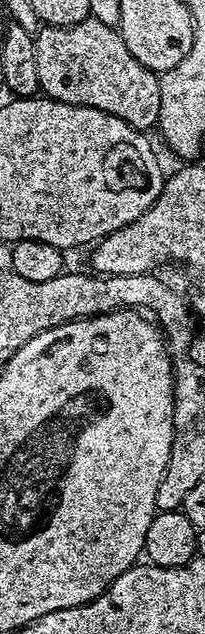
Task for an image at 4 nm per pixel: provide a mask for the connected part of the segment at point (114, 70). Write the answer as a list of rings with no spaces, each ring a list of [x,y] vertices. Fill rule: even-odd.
[[[98,16],[86,17],[76,25],[47,25],[40,33],[34,34],[37,75],[39,88],[46,96],[55,101],[64,101],[67,105],[87,105],[91,109],[105,111],[121,118],[140,131],[150,130],[158,124],[161,107],[161,91],[159,77],[151,69],[147,69],[125,47],[123,36],[118,28],[98,21]]]

